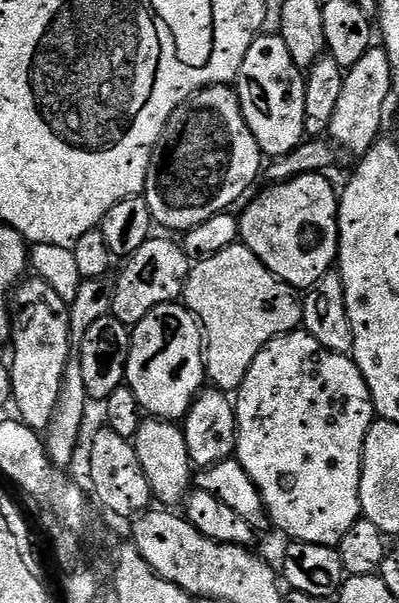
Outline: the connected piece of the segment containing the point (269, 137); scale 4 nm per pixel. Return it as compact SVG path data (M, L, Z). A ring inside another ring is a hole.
M262 33L247 49L243 65L235 80L235 90L243 117L259 145L262 156L276 157L291 153L306 138L303 101L305 100L305 75L302 68L291 61L287 41L280 33Z

